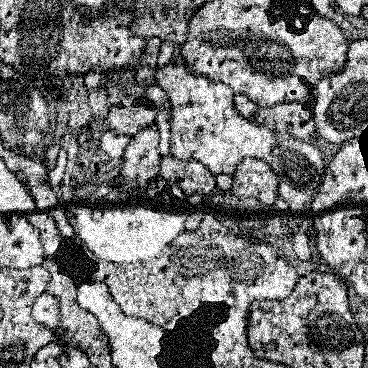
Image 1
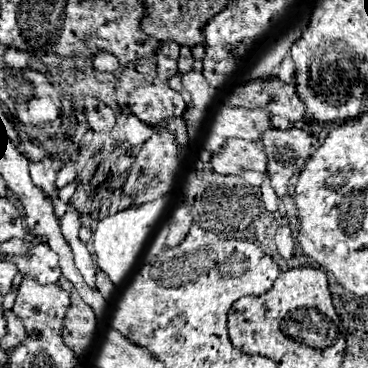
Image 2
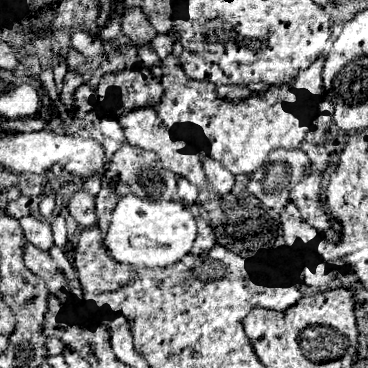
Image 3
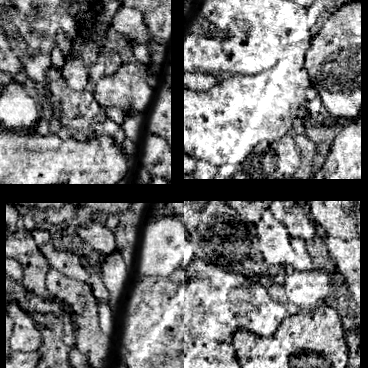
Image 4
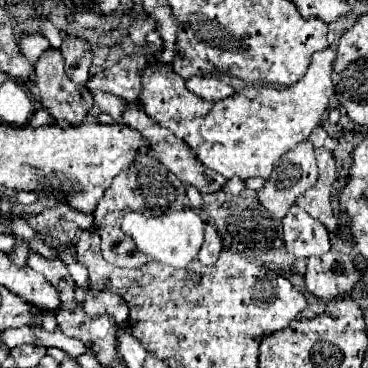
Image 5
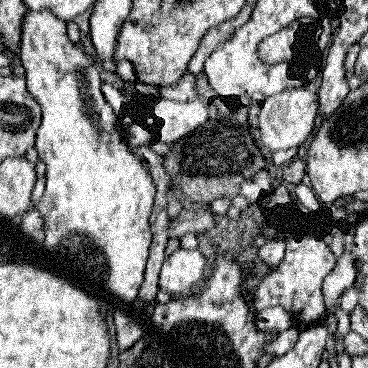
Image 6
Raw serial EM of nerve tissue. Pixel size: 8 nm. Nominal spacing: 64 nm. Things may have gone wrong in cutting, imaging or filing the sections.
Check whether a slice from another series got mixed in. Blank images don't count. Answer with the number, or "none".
6

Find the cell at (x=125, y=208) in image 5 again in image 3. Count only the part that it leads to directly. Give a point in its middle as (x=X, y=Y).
(x=133, y=171)

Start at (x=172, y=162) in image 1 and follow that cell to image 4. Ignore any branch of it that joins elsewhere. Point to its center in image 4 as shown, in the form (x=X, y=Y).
(x=206, y=173)

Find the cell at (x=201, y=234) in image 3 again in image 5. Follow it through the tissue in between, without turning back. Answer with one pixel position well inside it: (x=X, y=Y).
(x=210, y=254)

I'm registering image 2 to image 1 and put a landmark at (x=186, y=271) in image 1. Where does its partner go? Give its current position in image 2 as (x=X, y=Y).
(x=167, y=284)

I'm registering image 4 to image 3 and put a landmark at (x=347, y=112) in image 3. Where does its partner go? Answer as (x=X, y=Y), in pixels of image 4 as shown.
(x=333, y=102)

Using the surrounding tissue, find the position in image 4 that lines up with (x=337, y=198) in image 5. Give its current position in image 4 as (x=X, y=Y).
(x=319, y=210)

